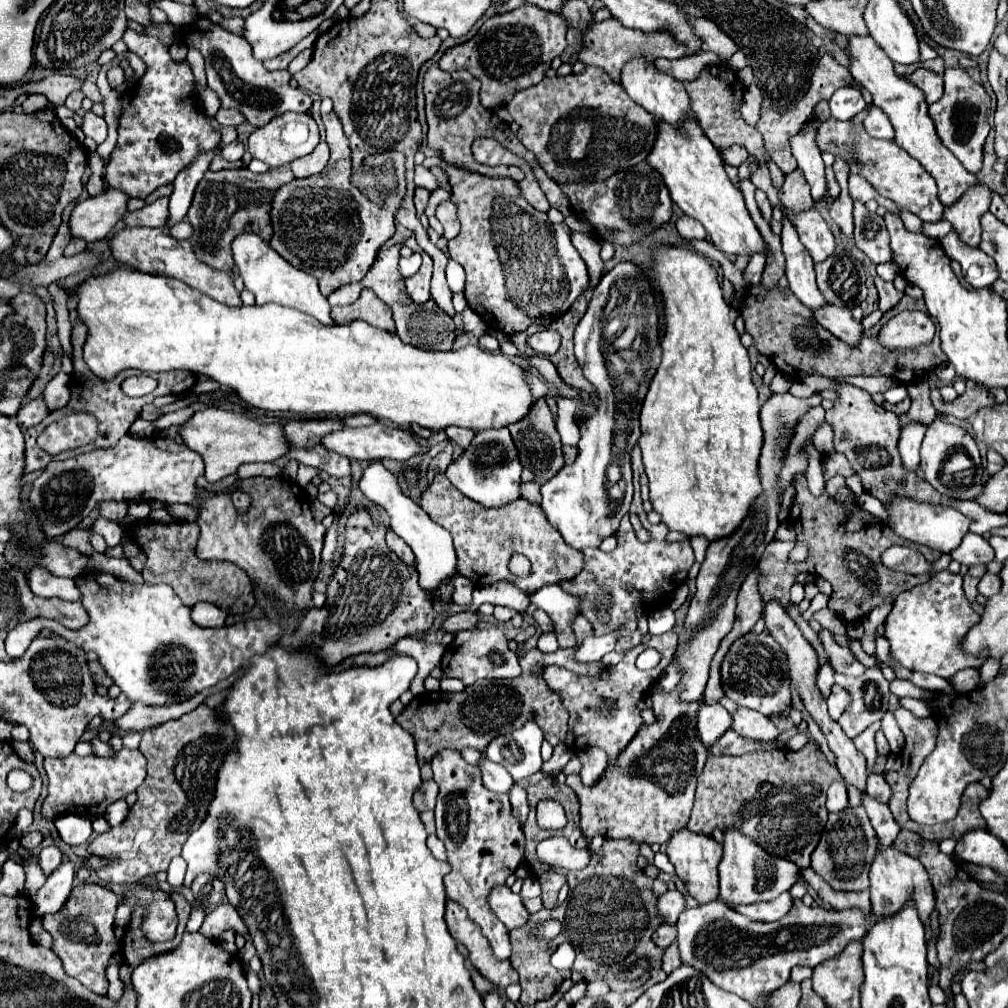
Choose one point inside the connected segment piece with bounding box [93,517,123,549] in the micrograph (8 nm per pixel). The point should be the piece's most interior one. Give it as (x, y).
(111, 531)

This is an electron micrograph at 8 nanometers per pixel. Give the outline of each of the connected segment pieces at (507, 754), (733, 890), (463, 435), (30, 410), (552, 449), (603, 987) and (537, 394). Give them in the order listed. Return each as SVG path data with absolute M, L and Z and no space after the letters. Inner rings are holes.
M527 721L521 729L515 729L513 735L495 737L485 749L485 755L501 763L511 777L519 781L541 771L541 741L541 727L535 721Z
M725 829L723 835L725 839L723 839L723 857L719 863L719 881L721 881L719 899L723 899L727 905L731 903L749 905L769 901L781 895L783 891L789 891L799 881L799 867L793 861L767 853L757 841L743 835L739 829Z
M449 427L449 429L445 429L445 433L447 433L447 437L449 437L453 443L461 445L463 449L469 447L469 441L471 441L473 435L475 435L471 429L461 429L461 427Z
M39 397L39 399L27 403L27 405L23 405L23 407L19 409L17 421L19 421L21 429L25 431L25 429L29 429L29 427L33 427L33 425L39 425L47 415L49 415L49 409L47 409L43 397Z
M537 399L537 405L533 405L533 413L529 413L529 417L525 417L525 421L509 425L509 431L513 435L513 441L515 441L517 449L519 449L521 465L535 473L535 481L539 485L543 485L545 481L555 477L557 471L565 465L563 449L561 449L561 439L559 439L553 415L551 415L545 399Z
M603 979L593 981L593 983L587 985L587 995L589 995L589 997L601 997L601 995L605 995L605 993L609 993L609 985L607 985Z
M526 371L526 381L531 387L531 393L535 398L545 397L547 395L547 385L545 385L538 377L531 375L529 371Z

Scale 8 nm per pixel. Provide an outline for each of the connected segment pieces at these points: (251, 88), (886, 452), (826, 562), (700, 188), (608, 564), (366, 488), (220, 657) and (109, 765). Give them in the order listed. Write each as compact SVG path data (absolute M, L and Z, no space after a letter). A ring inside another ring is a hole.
M209 21L205 29L207 31L203 33L203 37L199 37L199 41L193 47L197 47L205 57L207 85L221 97L221 107L241 109L247 121L255 127L263 127L271 119L287 111L307 113L311 109L311 97L301 89L291 89L289 71L267 71L263 63L253 57L249 43L243 37L233 35Z
M809 375L801 381L795 381L789 391L795 397L810 397L825 389L835 389L839 393L839 399L835 401L833 409L827 411L827 421L831 423L833 433L835 433L837 453L843 453L849 459L853 471L861 477L865 491L883 503L889 503L893 499L893 495L939 503L941 495L927 481L919 479L917 473L907 471L903 467L901 455L897 451L897 443L901 437L899 417L893 411L885 411L881 405L877 405L867 391L853 387L853 385L837 385L835 379L823 379L823 377L817 376Z
M795 477L797 495L791 505L791 519L795 521L797 539L807 541L809 557L805 561L805 569L817 577L827 579L833 585L833 611L839 613L847 623L859 623L873 609L881 607L887 599L895 599L901 591L925 583L931 573L925 575L905 575L897 573L881 563L881 553L897 543L897 535L881 525L863 527L857 533L845 531L845 513L839 509L833 497L827 493L821 497L813 497L807 489L805 477ZM817 571L817 573L815 573Z
M697 121L693 125L685 125L685 133L677 133L677 129L669 129L669 125L659 125L659 137L647 159L649 165L653 165L663 175L671 199L687 215L701 221L709 241L717 249L727 255L767 255L767 243L763 241L745 207L741 189L735 187L727 177L721 155L717 153L717 149L713 149L713 143L701 133Z
M637 445L631 451L631 463L633 463L633 483L635 483L635 497L631 503L631 513L639 513L641 525L649 531L651 539L645 543L639 541L631 523L629 523L629 517L623 517L617 531L615 531L617 547L611 553L603 553L599 549L581 549L581 553L585 555L583 571L569 581L557 581L557 585L563 591L567 591L569 595L581 597L581 607L579 607L581 615L585 615L589 619L595 635L619 631L619 637L627 637L629 633L633 633L637 629L637 607L641 607L645 613L651 613L653 609L667 607L673 591L687 579L687 571L695 563L693 549L691 549L691 543L687 539L679 541L679 543L667 543L665 535L669 531L665 529L665 525L661 525L661 523L651 525L647 521L647 515L645 515L643 505L641 505L641 495L639 495L639 475L643 473L643 461L641 461L641 449ZM629 583L631 583L633 591L627 589ZM605 591L611 595L611 601L613 601L613 605L609 607L611 621L607 625L603 625L595 617L595 609L591 609L593 599L603 601ZM653 591L659 591L659 593L653 595Z
M371 463L363 475L361 475L361 481L359 481L359 489L363 491L363 495L381 505L389 517L391 517L391 529L403 537L403 541L413 549L415 553L415 563L417 563L417 571L419 571L419 583L423 589L431 591L435 597L437 597L437 585L443 581L443 579L449 579L453 577L453 573L457 571L455 563L455 547L453 547L453 541L449 537L449 531L439 527L437 523L433 523L427 513L417 505L413 503L407 495L403 495L403 491L399 489L397 485L397 475L393 475L383 463Z
M89 573L83 577L83 583L79 583L79 589L83 593L81 603L89 613L89 623L79 631L57 628L56 633L77 643L83 651L95 651L103 669L133 703L163 705L185 701L195 693L217 685L217 681L227 679L253 655L263 655L281 637L281 627L271 619L249 619L219 629L199 627L191 619L191 607L185 607L169 585L135 585L109 573Z
M123 747L111 757L95 757L95 755L79 757L75 753L71 753L65 759L45 757L43 769L49 779L49 795L43 803L43 815L47 817L47 821L53 821L63 813L99 817L111 803L125 799L125 795L135 791L143 783L147 773L143 753L139 749L127 749L127 747Z

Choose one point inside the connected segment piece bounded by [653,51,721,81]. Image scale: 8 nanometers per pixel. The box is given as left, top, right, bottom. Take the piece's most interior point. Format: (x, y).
(686, 69)

